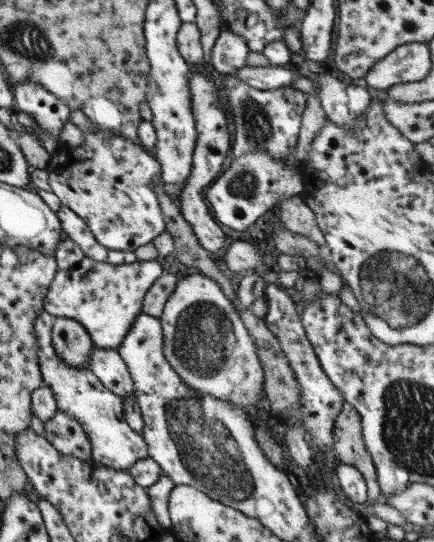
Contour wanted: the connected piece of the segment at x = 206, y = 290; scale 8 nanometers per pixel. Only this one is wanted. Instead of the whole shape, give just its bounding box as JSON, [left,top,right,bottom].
[160,274,265,420]

